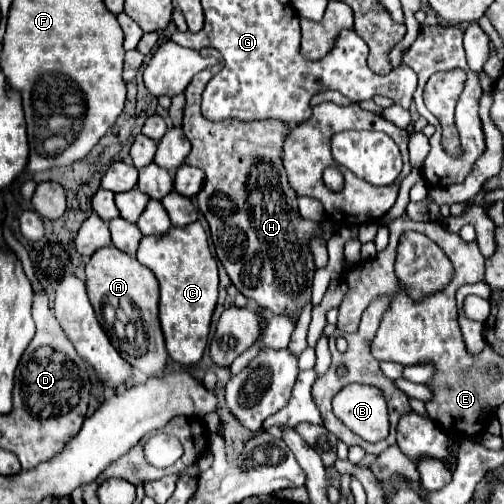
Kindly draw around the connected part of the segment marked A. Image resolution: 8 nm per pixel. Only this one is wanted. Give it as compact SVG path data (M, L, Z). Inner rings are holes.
M115 246L101 248L97 250L89 264L85 266L87 272L87 294L89 300L95 308L95 314L103 326L103 330L109 334L111 344L119 350L119 354L137 370L141 370L147 376L163 374L165 362L167 362L167 350L165 350L165 340L163 332L159 326L159 316L157 316L157 304L159 304L159 284L157 278L149 268L137 262L137 258L123 254L121 250L115 250ZM105 308L113 308L117 320L117 312L123 310L127 316L125 330L113 330L109 326L113 320L105 318Z

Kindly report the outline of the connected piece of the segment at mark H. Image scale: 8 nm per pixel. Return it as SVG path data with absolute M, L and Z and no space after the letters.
M215 48L200 50L202 56L219 58L217 66L203 70L191 80L191 86L185 90L185 112L183 112L183 132L193 144L191 154L187 156L189 166L197 166L205 172L203 190L197 194L197 204L209 222L211 240L215 252L225 266L231 282L237 290L255 300L257 306L271 310L273 314L283 314L283 310L299 310L311 300L311 282L315 274L313 254L309 242L313 236L321 234L319 222L301 218L297 210L297 194L289 186L287 172L283 168L283 140L285 140L285 126L279 122L211 122L201 114L201 92L203 84L215 76L224 67L221 54Z

